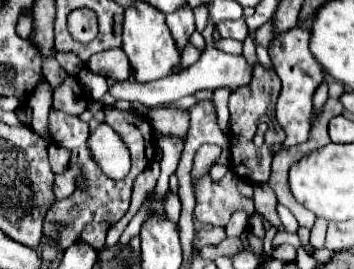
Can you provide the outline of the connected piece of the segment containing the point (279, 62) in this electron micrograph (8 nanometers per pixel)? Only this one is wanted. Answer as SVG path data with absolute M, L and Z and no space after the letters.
M295 27L287 33L277 35L277 39L269 47L269 55L273 59L273 69L283 83L283 89L281 89L281 95L279 95L279 101L277 101L277 121L285 129L287 139L281 143L281 149L287 149L287 147L293 147L293 145L307 141L309 129L311 129L309 117L311 117L311 111L313 111L313 107L311 107L313 93L325 81L325 71L323 71L321 63L317 63L317 59L309 51L309 39L311 39L309 29Z

